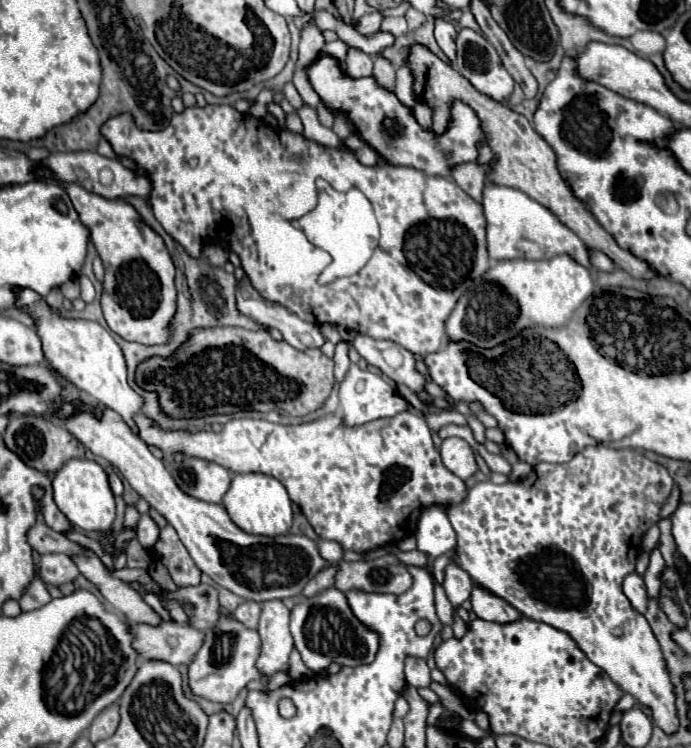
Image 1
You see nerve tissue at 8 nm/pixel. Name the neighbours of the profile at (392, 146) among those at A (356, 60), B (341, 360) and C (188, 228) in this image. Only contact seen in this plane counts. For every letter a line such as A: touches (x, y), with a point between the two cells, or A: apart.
A: touches (356, 78)
B: apart
C: touches (418, 169)

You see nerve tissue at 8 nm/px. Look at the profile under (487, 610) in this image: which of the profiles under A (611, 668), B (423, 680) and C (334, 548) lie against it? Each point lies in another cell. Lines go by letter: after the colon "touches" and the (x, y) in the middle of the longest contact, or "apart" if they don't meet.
A: touches (500, 598)
B: apart
C: apart

